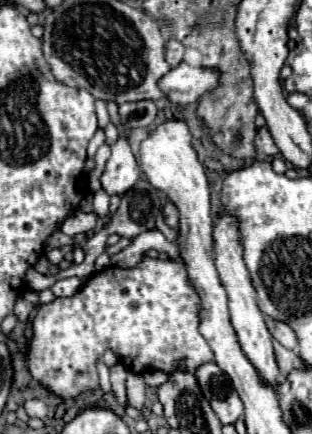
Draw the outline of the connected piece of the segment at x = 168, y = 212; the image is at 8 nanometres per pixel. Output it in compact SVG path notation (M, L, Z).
M167 201L165 203L165 207L163 207L163 217L165 217L165 223L169 225L169 227L177 227L177 223L179 223L179 213L177 213L177 209L175 209L175 205L171 203L171 201Z

